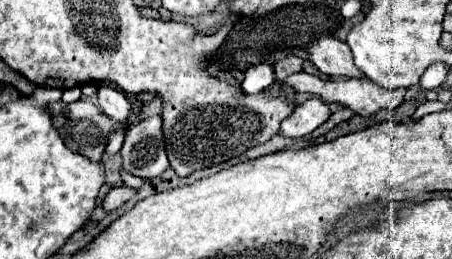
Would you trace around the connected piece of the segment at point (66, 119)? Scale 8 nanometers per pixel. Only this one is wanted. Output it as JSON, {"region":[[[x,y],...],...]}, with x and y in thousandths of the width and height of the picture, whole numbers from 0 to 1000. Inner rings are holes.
{"region":[[[192,386],[162,402],[122,394],[104,409],[104,425],[131,525],[157,579],[179,587],[201,618],[223,610],[254,479],[241,471],[241,456],[228,448],[210,402]]]}

